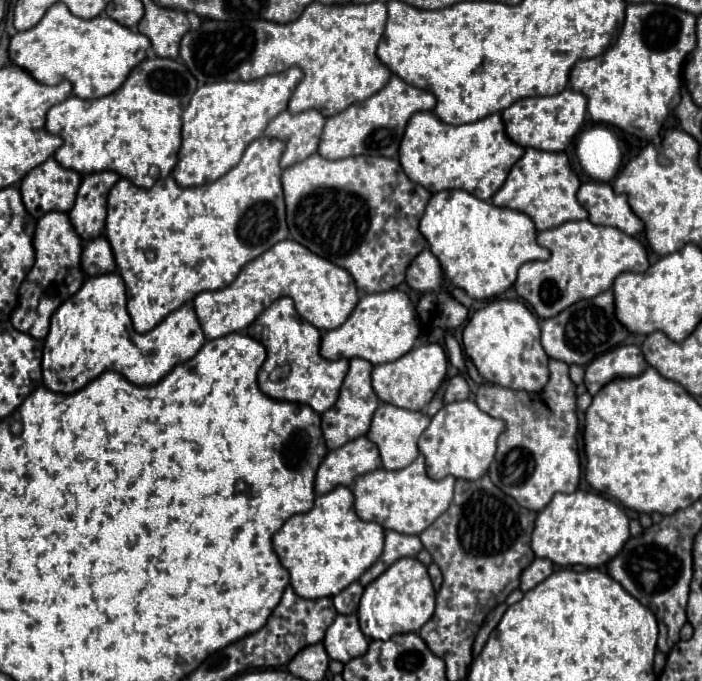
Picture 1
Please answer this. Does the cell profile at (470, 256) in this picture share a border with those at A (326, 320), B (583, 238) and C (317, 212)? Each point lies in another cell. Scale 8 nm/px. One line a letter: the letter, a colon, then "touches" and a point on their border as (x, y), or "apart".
A: apart
B: touches (534, 260)
C: touches (419, 222)

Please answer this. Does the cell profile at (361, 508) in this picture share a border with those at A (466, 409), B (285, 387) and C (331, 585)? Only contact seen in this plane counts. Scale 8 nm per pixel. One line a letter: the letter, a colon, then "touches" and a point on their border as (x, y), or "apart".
A: touches (434, 478)
B: apart
C: touches (359, 516)

